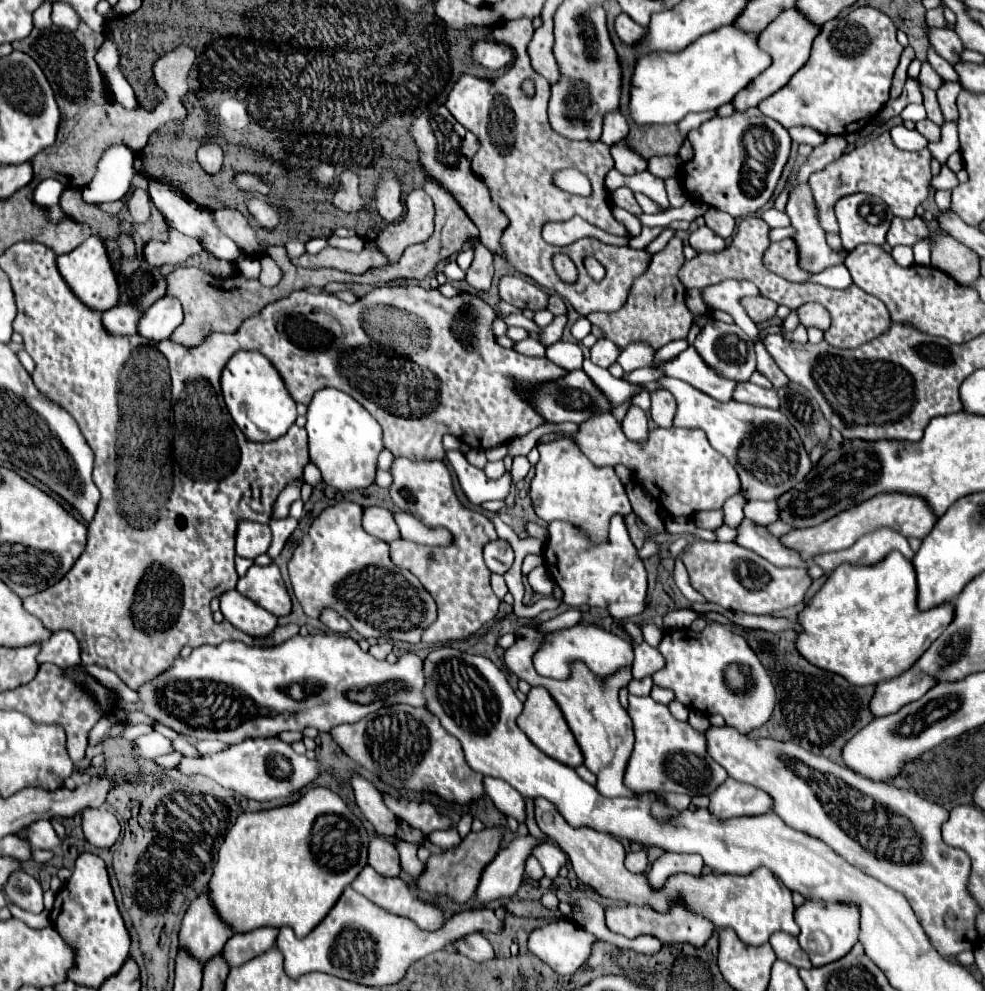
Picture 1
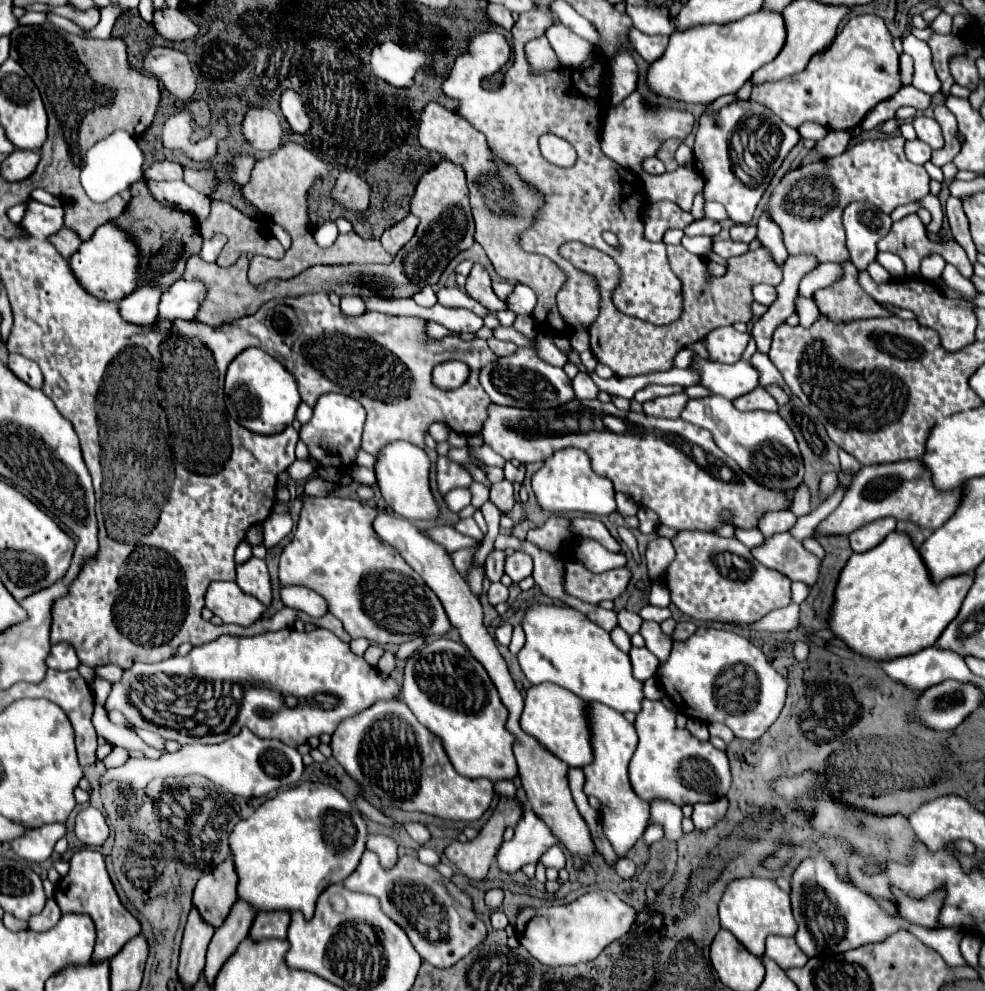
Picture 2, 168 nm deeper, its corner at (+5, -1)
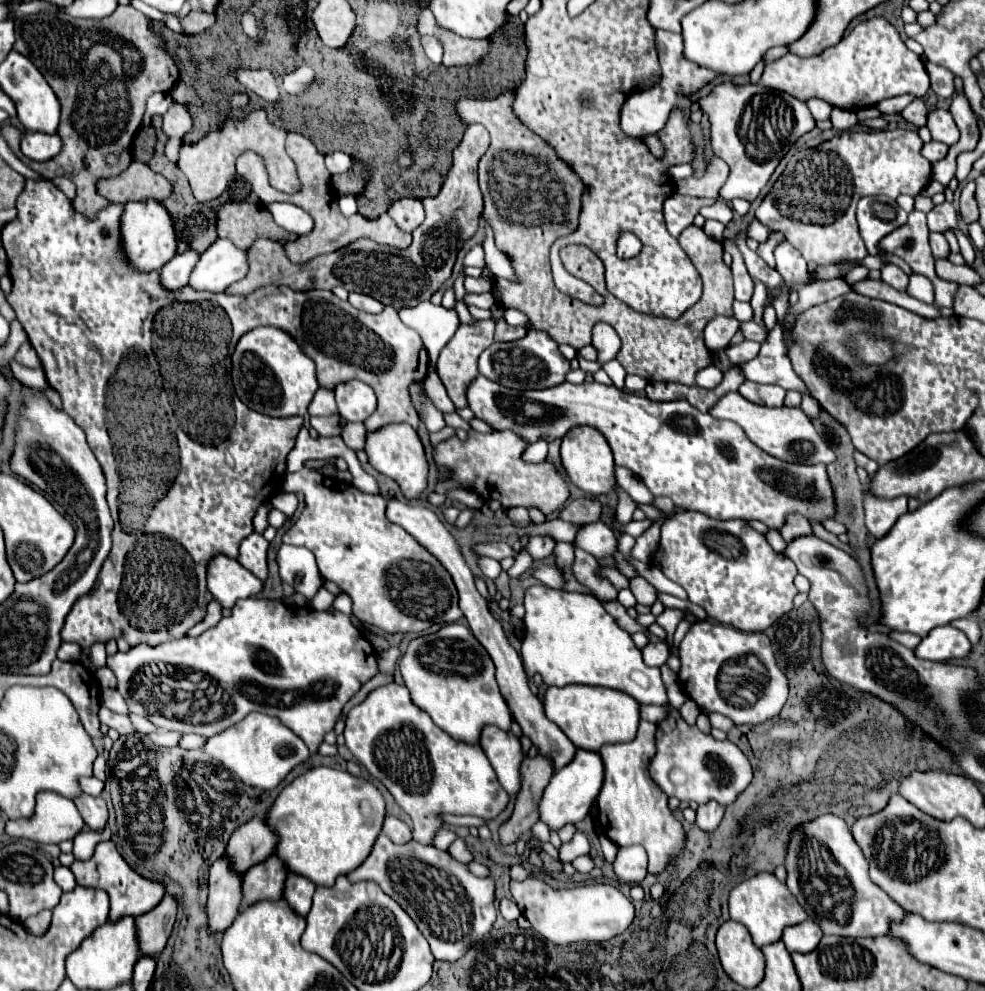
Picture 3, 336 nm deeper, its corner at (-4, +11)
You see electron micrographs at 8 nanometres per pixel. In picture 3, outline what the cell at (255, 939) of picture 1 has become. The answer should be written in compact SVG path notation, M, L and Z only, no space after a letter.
M289 874L285 878L285 890L283 890L283 898L285 902L291 906L291 910L299 912L299 916L305 916L311 908L311 896L315 892L315 884L297 876L297 874Z

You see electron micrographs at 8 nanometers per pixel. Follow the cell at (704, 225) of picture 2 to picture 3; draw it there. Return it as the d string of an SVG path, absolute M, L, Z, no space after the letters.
M717 200L713 206L707 206L707 208L701 208L699 212L703 218L713 218L713 220L719 220L723 224L731 222L731 216L733 216L733 210L727 206L725 200Z

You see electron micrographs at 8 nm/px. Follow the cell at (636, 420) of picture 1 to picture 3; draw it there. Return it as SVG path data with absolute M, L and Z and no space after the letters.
M617 360L605 362L605 364L603 364L603 370L609 374L609 378L613 380L613 384L615 384L617 388L623 388L623 386L625 386L625 376L627 376L627 372L625 372L625 368L623 368Z

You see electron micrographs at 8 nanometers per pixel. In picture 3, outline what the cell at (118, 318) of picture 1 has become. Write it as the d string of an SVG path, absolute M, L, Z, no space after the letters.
M187 250L183 254L173 256L173 260L169 260L165 268L161 268L161 286L169 288L171 292L183 288L189 282L189 274L197 264L197 260L199 260L199 252L195 250Z

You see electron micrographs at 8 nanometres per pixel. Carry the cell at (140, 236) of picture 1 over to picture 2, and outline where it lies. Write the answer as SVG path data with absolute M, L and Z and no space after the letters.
M138 180L132 184L132 202L128 210L114 220L120 228L134 234L140 248L140 286L144 284L162 284L172 286L178 278L184 274L186 260L200 252L202 236L196 226L196 218L188 212L182 212L178 208L170 208L154 200L150 194L146 180Z

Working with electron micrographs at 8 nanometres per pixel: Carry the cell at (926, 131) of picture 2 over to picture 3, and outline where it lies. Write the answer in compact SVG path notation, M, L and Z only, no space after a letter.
M941 108L931 110L927 114L927 128L931 130L933 140L943 142L947 146L953 146L959 140L959 128L949 110L941 110Z

